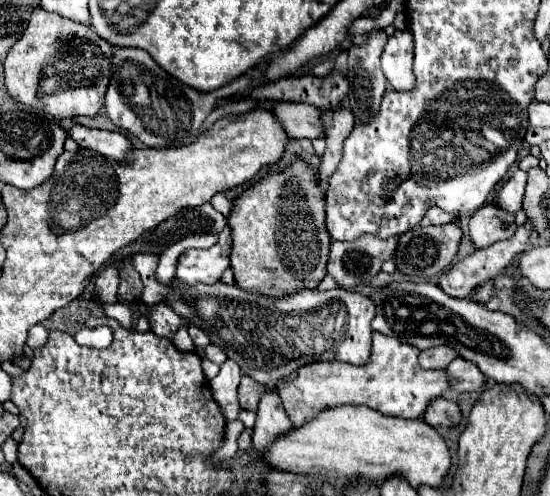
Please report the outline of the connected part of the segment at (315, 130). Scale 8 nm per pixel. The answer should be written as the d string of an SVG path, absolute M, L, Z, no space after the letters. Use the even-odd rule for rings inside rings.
M278 101L272 109L292 139L324 137L322 109L318 109L314 105L290 103L290 101Z

